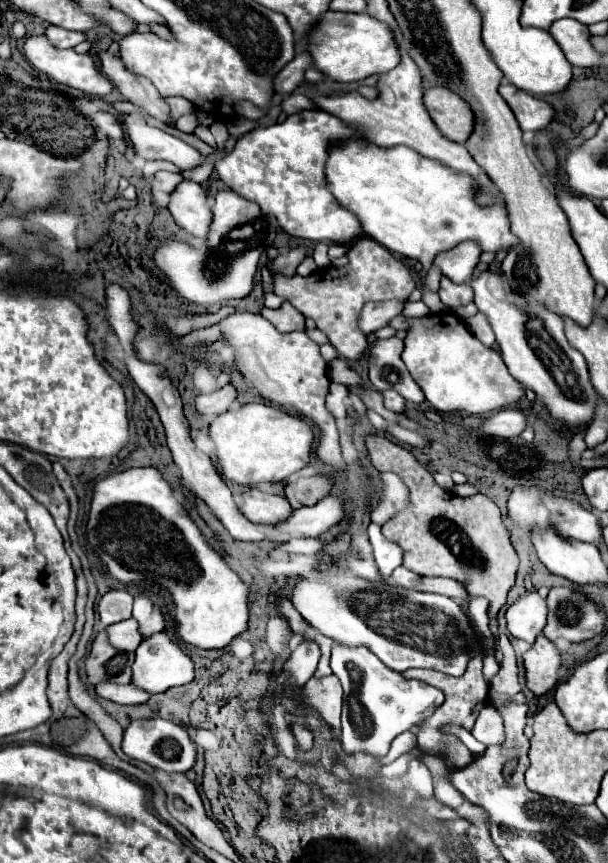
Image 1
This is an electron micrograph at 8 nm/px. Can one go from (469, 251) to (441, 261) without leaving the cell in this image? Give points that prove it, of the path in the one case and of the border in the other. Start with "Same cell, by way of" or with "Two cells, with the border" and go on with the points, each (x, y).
Same cell, by way of (455, 270)

